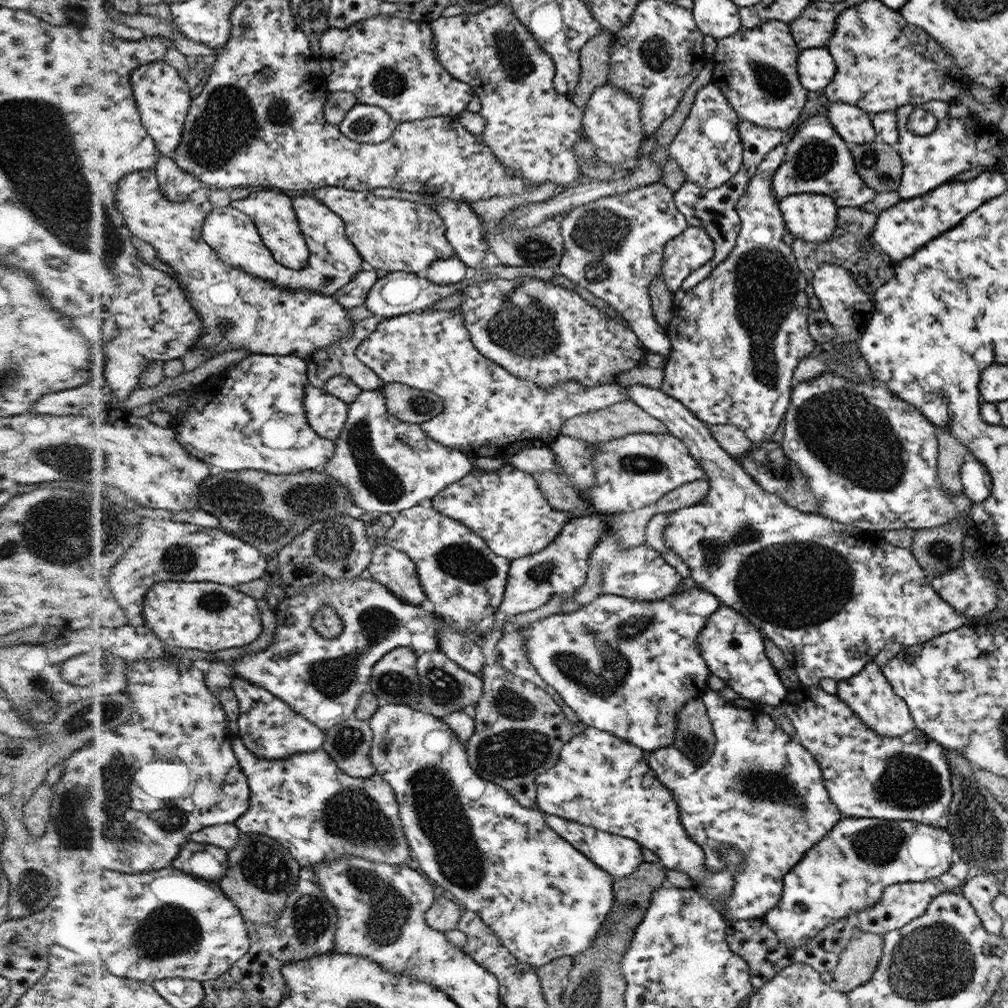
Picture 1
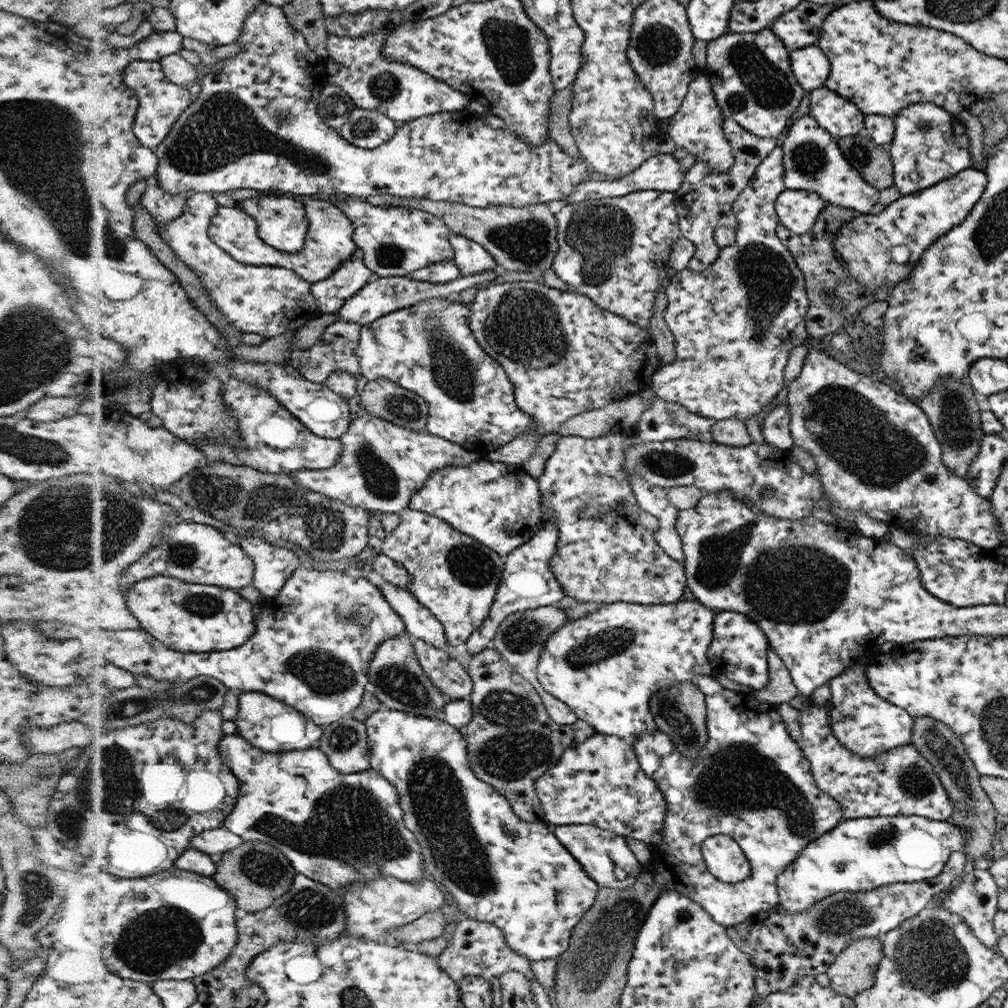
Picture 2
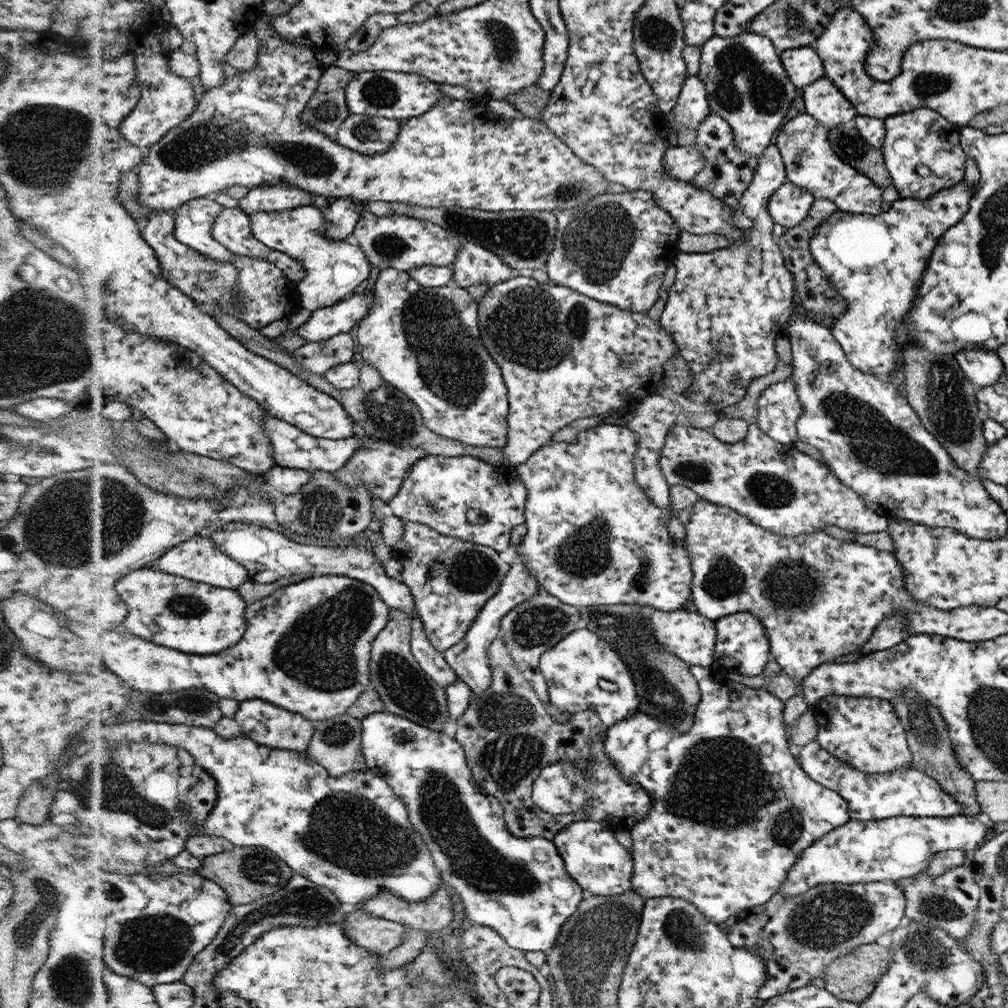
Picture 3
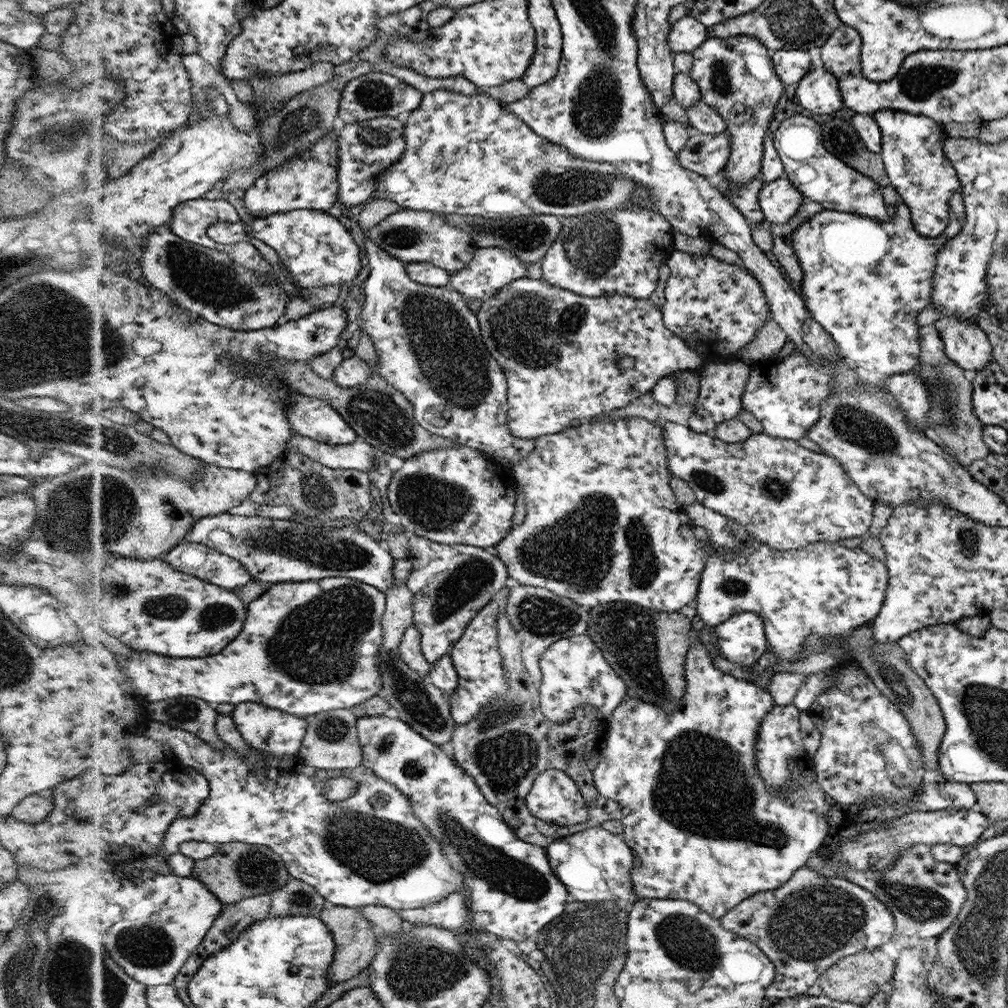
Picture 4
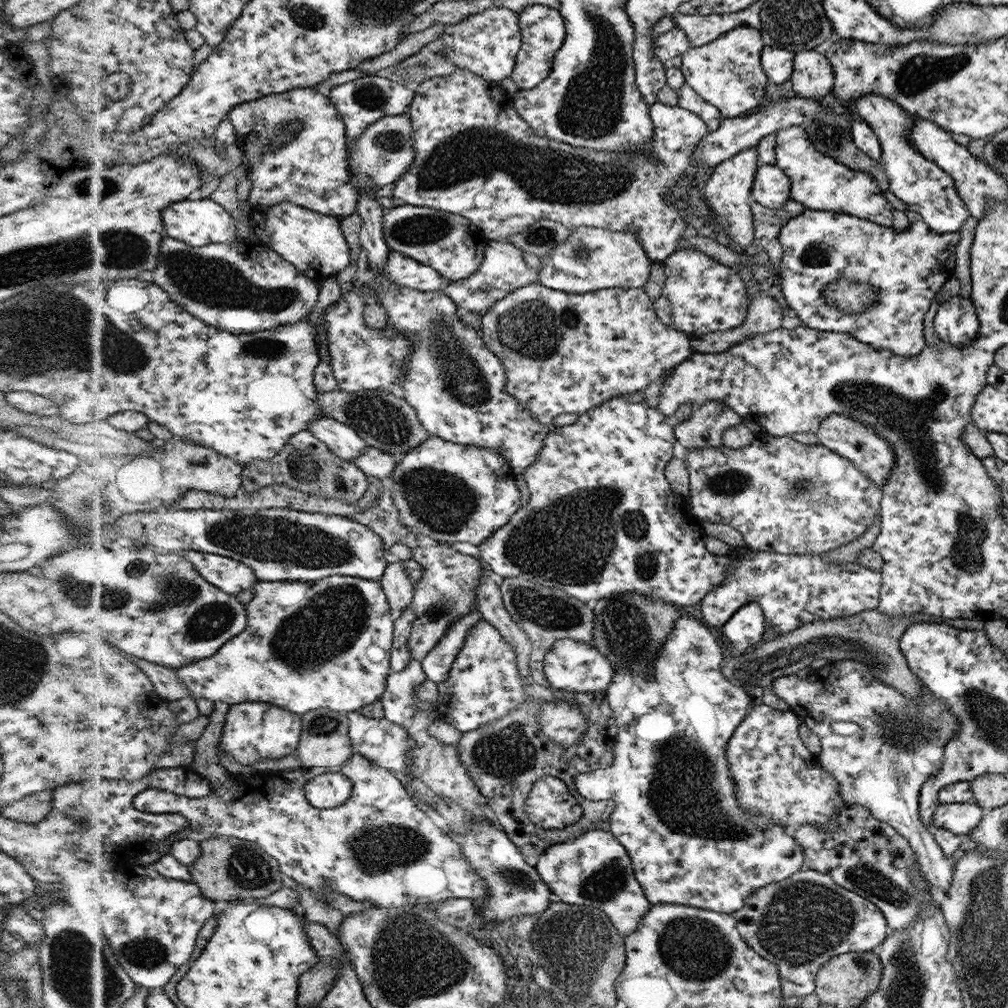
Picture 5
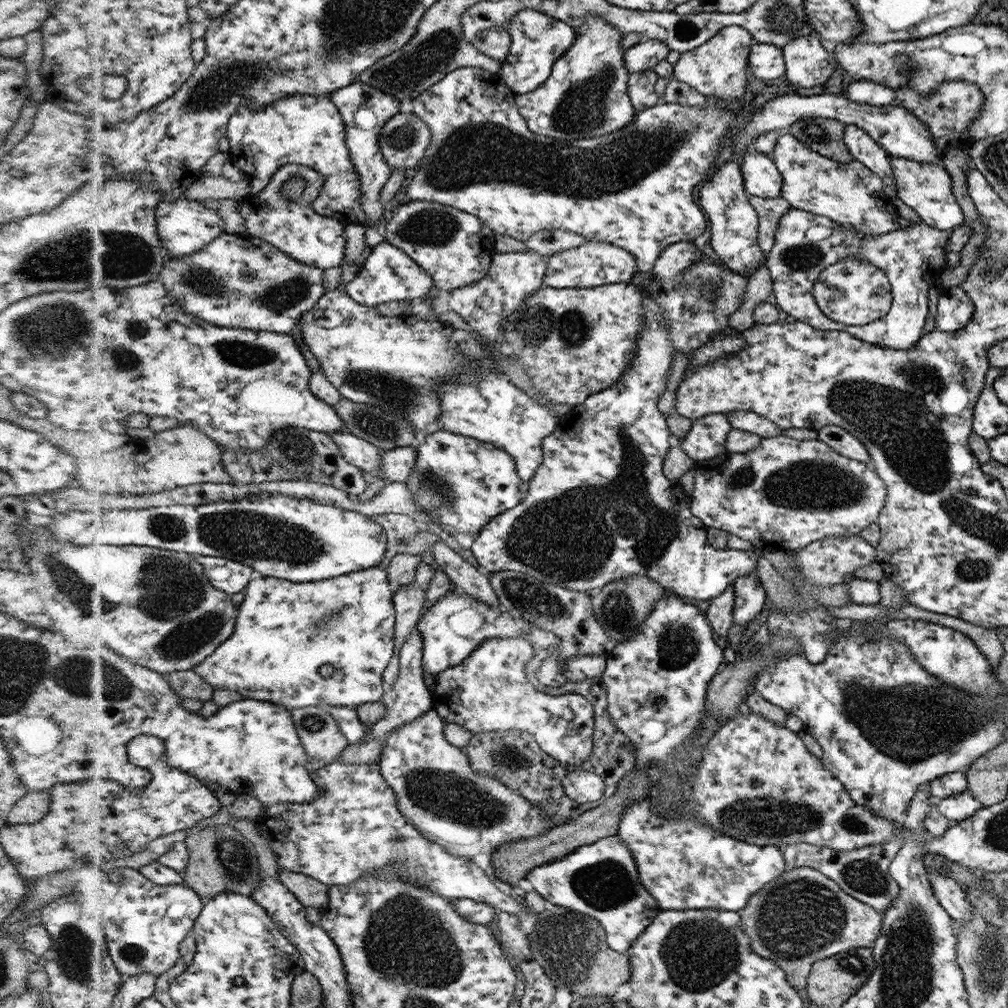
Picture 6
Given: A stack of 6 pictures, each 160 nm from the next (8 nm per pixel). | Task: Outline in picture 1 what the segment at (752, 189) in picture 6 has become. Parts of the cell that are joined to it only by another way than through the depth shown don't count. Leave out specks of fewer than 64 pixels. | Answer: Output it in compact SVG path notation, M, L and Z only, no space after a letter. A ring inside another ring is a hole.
M793 194L779 201L779 208L795 238L812 244L826 242L839 226L839 206L831 196Z

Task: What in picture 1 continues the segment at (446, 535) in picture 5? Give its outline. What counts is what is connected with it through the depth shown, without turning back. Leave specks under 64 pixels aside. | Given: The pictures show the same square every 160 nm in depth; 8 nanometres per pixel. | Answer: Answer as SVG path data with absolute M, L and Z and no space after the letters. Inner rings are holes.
M506 465L494 472L472 470L431 501L432 508L467 525L483 537L492 552L512 562L550 546L564 526L577 518L571 512L556 509L544 498L534 476Z

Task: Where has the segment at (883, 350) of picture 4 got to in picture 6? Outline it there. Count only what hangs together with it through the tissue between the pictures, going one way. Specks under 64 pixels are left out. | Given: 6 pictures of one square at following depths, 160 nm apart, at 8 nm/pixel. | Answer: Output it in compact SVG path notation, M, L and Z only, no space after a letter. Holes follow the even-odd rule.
M791 208L777 228L775 244L765 264L773 282L771 300L784 316L814 328L849 332L860 340L888 348L912 348L922 338L922 332L926 332L920 328L927 324L930 290L948 271L946 246L950 238L951 231L941 231L922 222L910 223L908 228L899 228L884 235L865 236L853 228L836 224L828 216ZM842 260L868 261L886 273L892 302L882 319L862 327L848 327L832 320L818 307L814 300L814 284L826 268Z

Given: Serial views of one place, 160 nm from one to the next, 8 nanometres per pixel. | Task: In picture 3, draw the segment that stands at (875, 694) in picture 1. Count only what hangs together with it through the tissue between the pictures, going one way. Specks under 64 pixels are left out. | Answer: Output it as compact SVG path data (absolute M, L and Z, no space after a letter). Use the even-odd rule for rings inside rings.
M832 695L816 703L812 711L819 724L819 743L860 772L882 773L912 767L907 731L888 700Z

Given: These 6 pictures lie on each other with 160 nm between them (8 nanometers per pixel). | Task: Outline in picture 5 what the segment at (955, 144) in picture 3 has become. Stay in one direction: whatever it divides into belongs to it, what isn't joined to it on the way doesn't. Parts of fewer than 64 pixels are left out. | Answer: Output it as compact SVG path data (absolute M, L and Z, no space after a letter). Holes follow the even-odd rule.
M870 93L855 100L858 114L878 134L883 154L881 165L889 180L889 189L903 200L910 209L924 221L925 229L940 234L959 231L966 219L971 216L967 204L960 198L955 187L955 179L935 161L928 160L911 140L915 117L900 108L896 101L888 97Z

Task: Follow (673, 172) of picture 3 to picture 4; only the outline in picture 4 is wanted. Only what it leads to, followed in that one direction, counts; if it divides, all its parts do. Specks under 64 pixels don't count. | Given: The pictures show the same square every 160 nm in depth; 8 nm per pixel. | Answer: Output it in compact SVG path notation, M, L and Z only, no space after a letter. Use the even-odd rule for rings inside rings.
M696 132L677 156L679 163L700 176L710 177L722 172L731 153L731 134L702 134Z

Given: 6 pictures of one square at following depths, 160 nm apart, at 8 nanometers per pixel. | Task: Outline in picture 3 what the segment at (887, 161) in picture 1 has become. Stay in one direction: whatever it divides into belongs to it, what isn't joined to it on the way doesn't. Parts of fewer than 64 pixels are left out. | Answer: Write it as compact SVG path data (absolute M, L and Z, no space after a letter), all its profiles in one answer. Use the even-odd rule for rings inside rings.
M846 124L836 125L830 129L829 140L845 162L871 178L877 185L886 188L893 184L883 151L868 144L859 136L858 130L852 131L852 127L846 127Z

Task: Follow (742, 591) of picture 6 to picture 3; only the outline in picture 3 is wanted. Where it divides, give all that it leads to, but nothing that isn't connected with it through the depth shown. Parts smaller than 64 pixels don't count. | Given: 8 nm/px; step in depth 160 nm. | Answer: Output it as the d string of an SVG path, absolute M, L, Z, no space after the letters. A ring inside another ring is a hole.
M738 611L715 621L717 639L715 640L716 663L725 670L746 676L762 675L771 659L770 640L767 627L751 613Z

